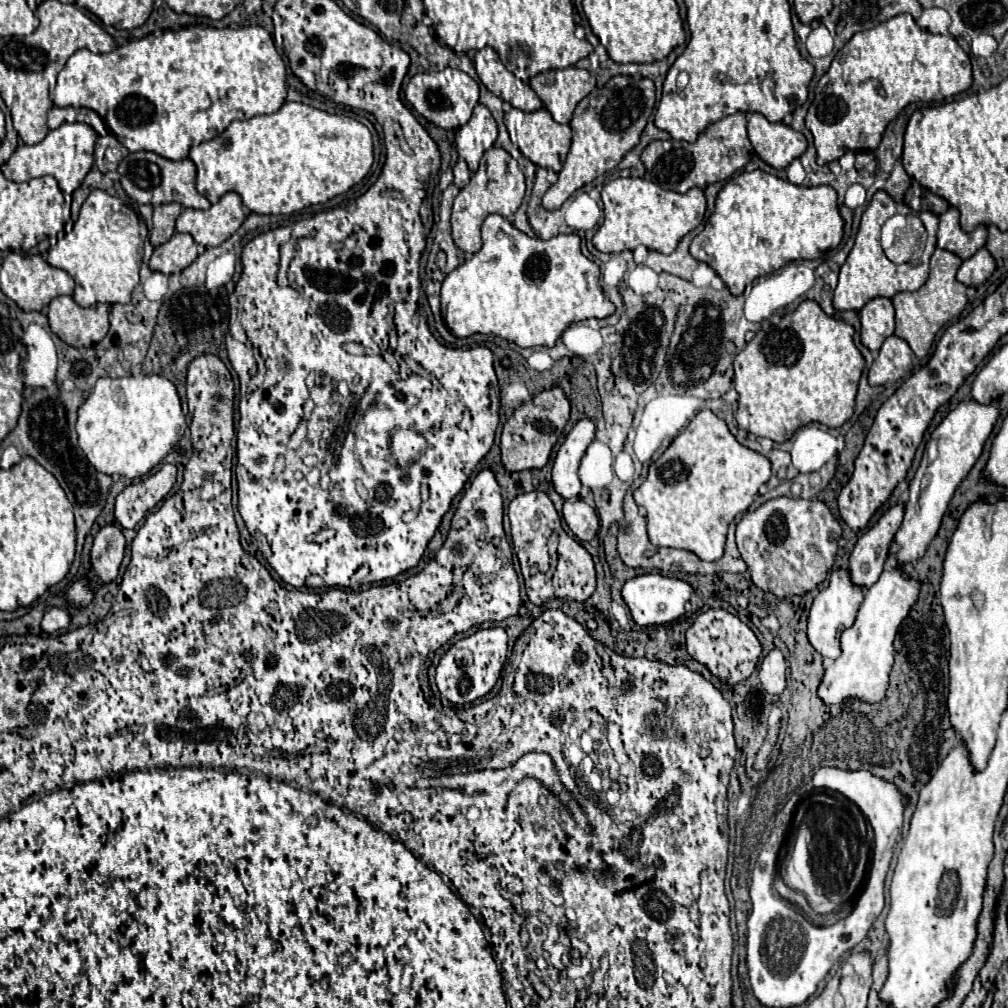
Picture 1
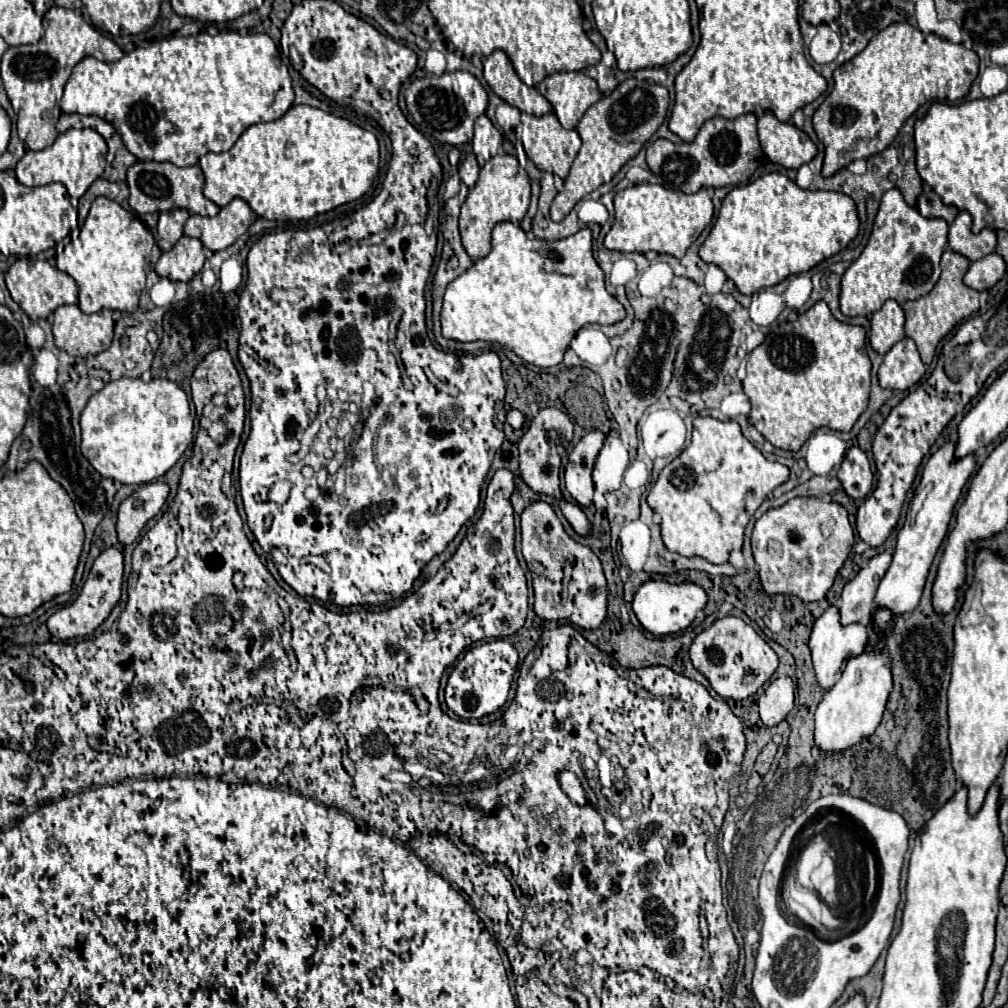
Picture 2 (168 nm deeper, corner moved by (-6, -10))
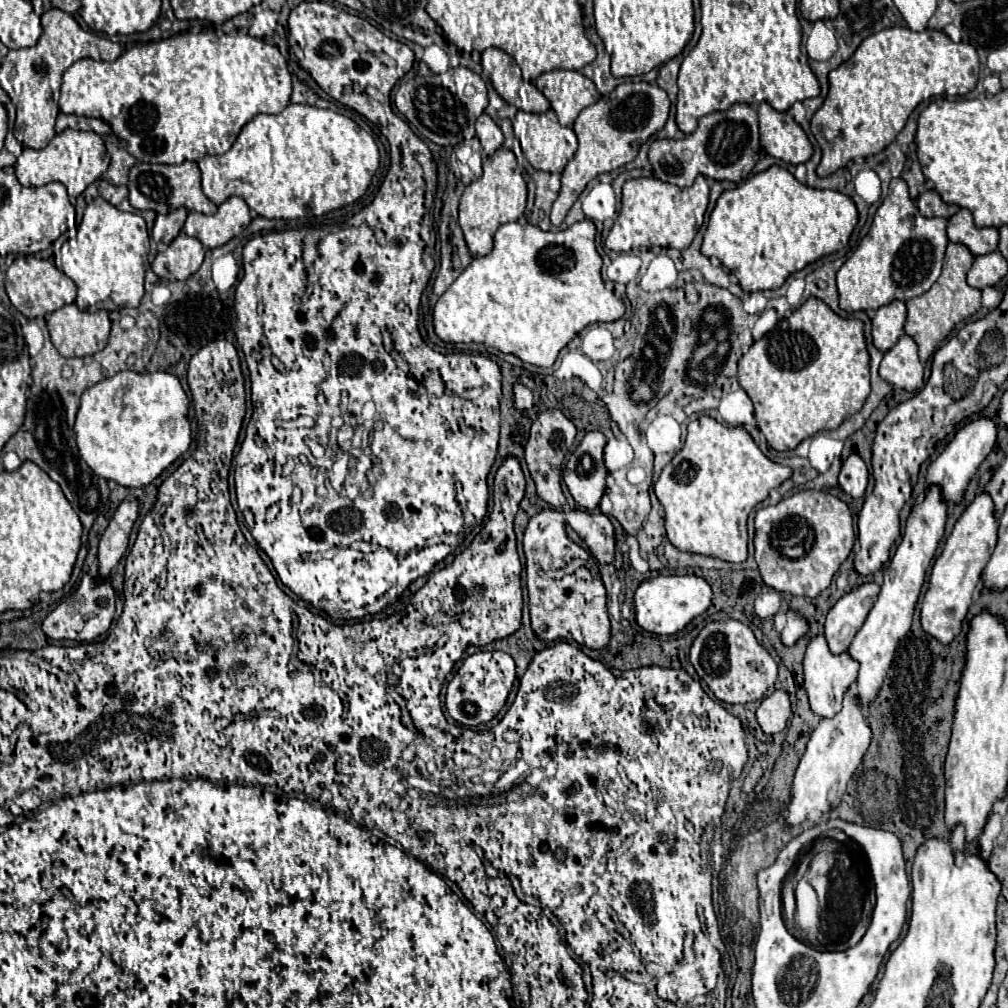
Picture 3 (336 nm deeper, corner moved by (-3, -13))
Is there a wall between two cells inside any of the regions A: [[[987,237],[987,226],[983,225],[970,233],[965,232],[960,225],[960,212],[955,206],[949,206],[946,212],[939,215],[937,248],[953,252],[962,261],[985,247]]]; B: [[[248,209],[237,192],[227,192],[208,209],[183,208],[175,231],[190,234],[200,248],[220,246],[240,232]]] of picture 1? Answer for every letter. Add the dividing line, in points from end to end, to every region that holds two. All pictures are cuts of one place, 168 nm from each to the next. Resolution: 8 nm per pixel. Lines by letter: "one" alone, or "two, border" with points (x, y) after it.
A: one
B: one

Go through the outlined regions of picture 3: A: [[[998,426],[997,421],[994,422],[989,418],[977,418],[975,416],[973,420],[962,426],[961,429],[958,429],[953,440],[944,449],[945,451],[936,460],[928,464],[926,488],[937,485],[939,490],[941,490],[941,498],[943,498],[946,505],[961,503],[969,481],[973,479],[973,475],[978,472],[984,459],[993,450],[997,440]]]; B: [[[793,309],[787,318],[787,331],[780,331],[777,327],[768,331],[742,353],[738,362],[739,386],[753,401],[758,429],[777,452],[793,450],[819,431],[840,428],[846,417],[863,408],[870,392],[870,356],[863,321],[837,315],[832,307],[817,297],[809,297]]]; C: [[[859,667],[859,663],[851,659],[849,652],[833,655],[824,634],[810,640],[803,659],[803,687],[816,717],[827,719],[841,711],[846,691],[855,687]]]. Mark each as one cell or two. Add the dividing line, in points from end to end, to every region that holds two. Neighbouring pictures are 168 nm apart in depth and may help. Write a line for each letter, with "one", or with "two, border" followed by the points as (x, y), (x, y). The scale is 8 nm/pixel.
A: one
B: one
C: one

